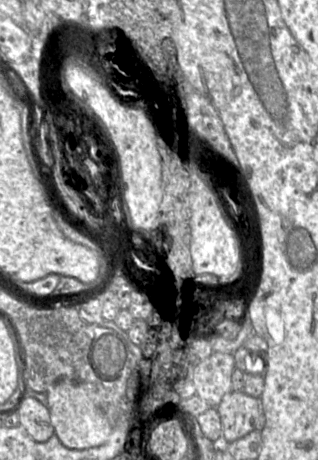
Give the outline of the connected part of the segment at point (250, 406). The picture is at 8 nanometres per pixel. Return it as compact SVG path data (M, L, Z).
M243 391L227 393L216 407L223 427L223 441L233 442L254 430L254 419L263 413L260 398Z

